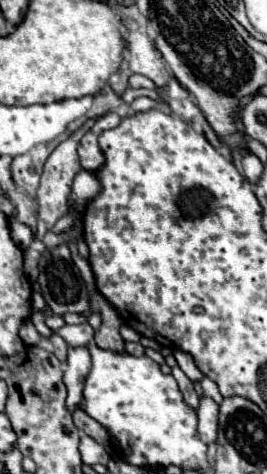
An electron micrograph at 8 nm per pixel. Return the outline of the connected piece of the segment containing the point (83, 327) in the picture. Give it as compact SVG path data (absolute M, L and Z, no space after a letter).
M83 322L83 324L75 324L75 326L65 324L59 330L59 334L71 348L77 348L77 346L87 346L87 342L93 338L95 330L87 322Z

